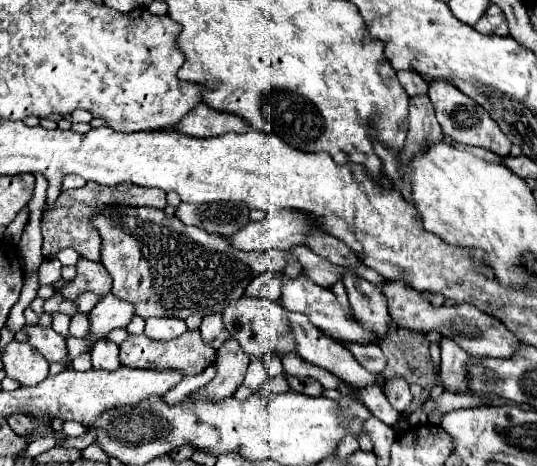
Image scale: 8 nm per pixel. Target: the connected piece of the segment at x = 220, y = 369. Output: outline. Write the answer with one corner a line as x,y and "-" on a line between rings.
228,338
216,350
216,376
206,386
190,392
190,398
218,402
222,398
232,396
234,390
244,382
248,362
250,358
244,350
240,350
240,344
236,344
234,338

